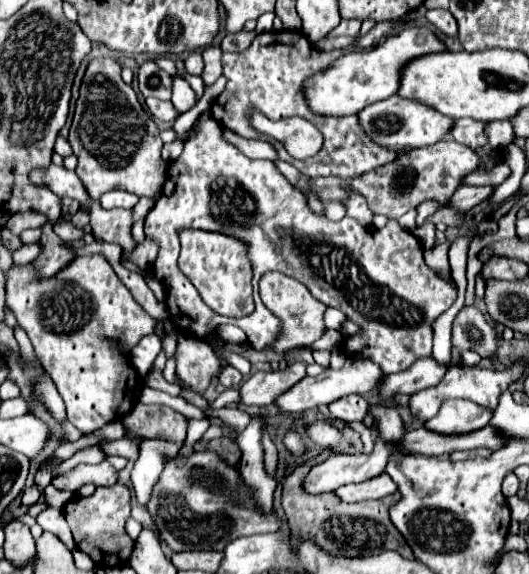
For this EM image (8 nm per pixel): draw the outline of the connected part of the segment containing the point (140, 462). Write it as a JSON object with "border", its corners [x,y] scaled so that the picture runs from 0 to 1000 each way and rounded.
{"border":[[[276,767],[265,780],[265,798],[257,801],[253,808],[253,819],[250,819],[250,840],[253,840],[253,854],[257,854],[257,864],[261,864],[261,875],[268,882],[276,882],[280,875],[280,861],[287,857],[284,850],[295,843],[302,822],[306,822],[306,801],[299,798],[302,784],[329,784],[329,787],[340,787],[350,775],[350,768],[329,770],[302,770],[302,767]]]}

